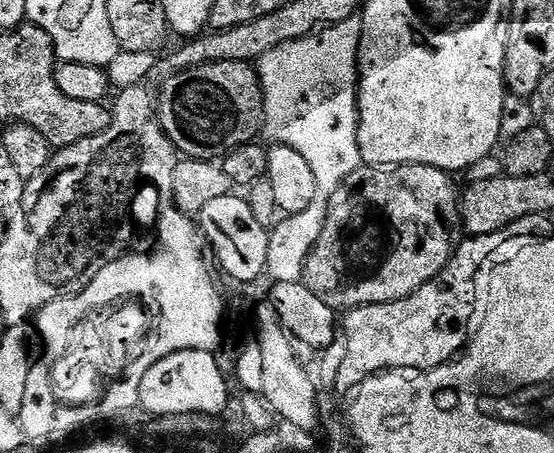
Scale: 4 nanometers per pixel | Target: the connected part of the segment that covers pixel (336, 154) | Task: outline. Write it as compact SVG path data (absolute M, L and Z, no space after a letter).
M354 17L323 27L308 38L283 42L258 59L260 86L264 90L263 133L269 134L285 151L293 150L307 173L314 176L316 185L310 208L281 217L271 227L266 274L272 277L273 283L303 279L308 258L328 215L328 201L340 191L346 176L362 165L358 144L360 108L356 105L360 81L356 67L359 47L360 18Z

